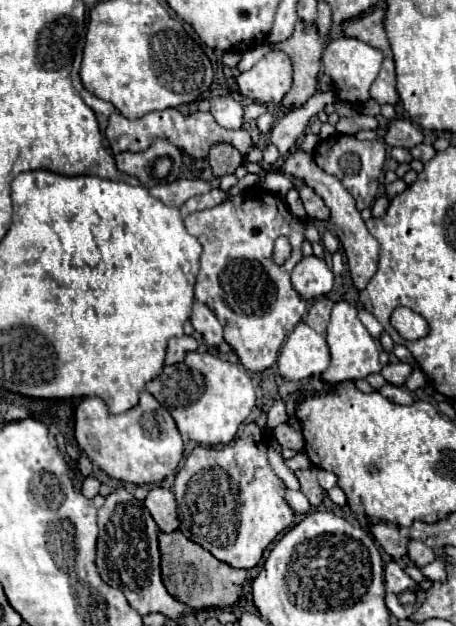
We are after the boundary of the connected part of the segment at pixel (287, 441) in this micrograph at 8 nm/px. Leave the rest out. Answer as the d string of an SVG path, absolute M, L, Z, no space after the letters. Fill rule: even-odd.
M282 423L274 429L274 437L276 441L284 447L284 449L294 449L294 451L302 451L304 449L304 439L300 435L300 431L288 431L288 423Z

